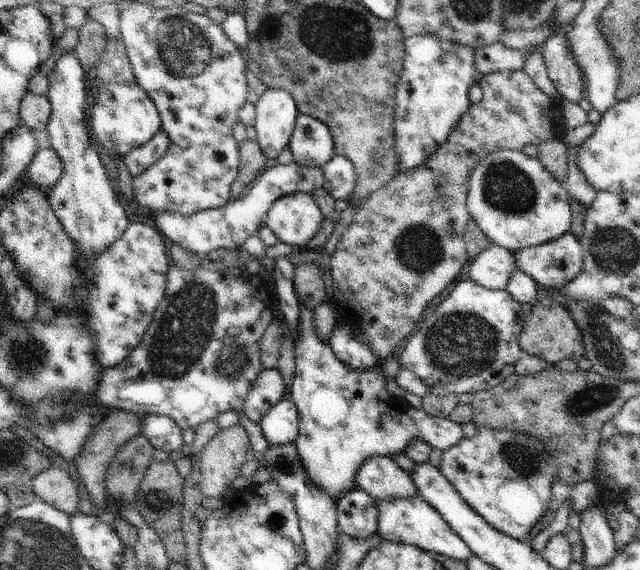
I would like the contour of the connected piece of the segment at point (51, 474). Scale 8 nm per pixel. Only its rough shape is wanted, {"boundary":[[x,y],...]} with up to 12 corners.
{"boundary":[[47,468],[32,480],[49,505],[79,511],[76,481],[65,469]]}

